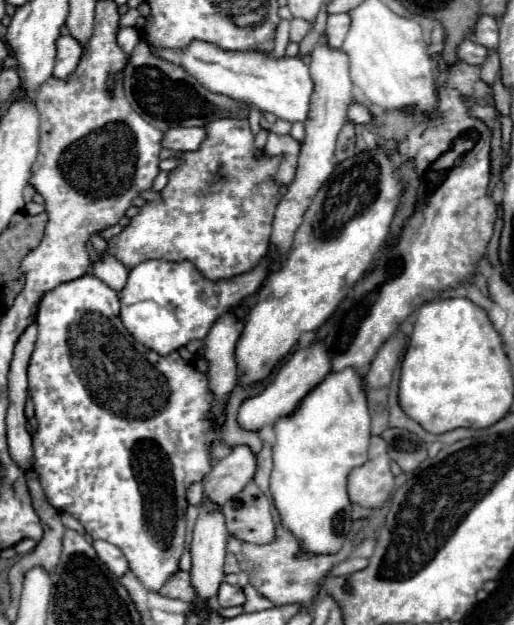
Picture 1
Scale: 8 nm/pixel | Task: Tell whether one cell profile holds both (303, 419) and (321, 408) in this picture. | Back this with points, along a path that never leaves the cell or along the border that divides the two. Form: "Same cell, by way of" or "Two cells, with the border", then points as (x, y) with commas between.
Same cell, by way of (312, 414)

